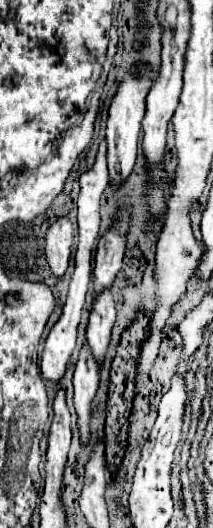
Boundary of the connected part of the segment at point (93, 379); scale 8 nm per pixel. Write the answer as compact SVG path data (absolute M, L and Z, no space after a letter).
M84 344L80 352L80 360L76 364L74 372L74 408L78 414L78 432L80 432L80 442L82 446L90 446L90 418L92 418L92 400L98 390L98 368L96 362L92 360L92 354L88 352L88 346Z

